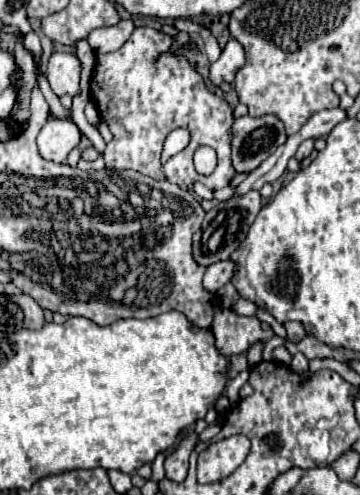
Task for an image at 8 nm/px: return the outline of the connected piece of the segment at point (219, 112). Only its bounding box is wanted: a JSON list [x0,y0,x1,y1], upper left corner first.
[90,27,236,191]

